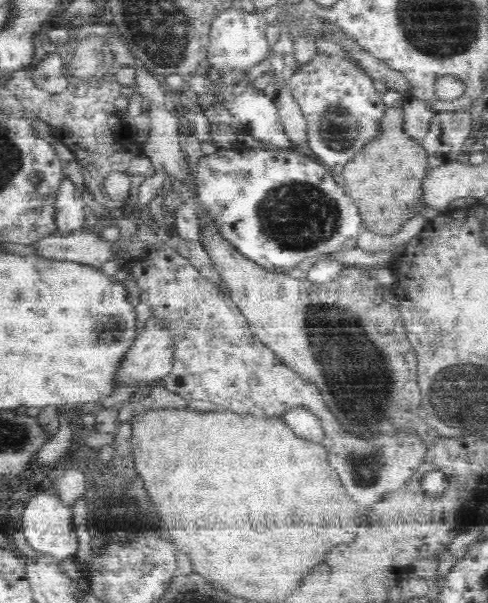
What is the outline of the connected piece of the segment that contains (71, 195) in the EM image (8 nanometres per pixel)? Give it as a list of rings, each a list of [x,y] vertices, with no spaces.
[[[62,176],[55,204],[58,234],[68,234],[84,228],[86,202],[84,202],[84,194],[82,192],[70,178]]]

